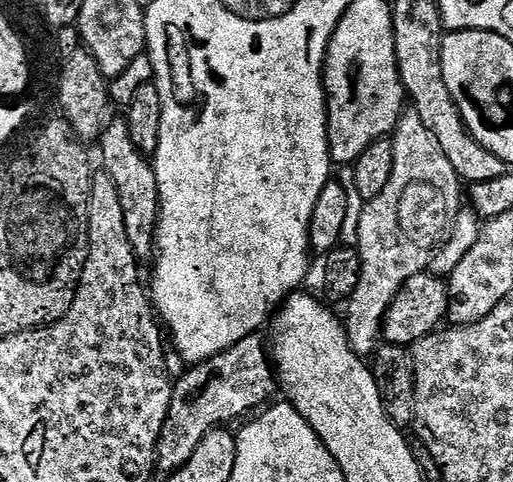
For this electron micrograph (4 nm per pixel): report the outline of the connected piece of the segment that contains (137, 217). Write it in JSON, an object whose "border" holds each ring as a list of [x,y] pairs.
{"border":[[[111,120],[109,127],[102,132],[101,168],[116,183],[120,195],[120,205],[124,207],[124,227],[128,231],[128,243],[132,243],[135,254],[153,254],[156,249],[156,234],[160,219],[162,200],[160,187],[156,183],[156,171],[147,154],[140,152],[132,141],[130,129],[125,120]]]}

